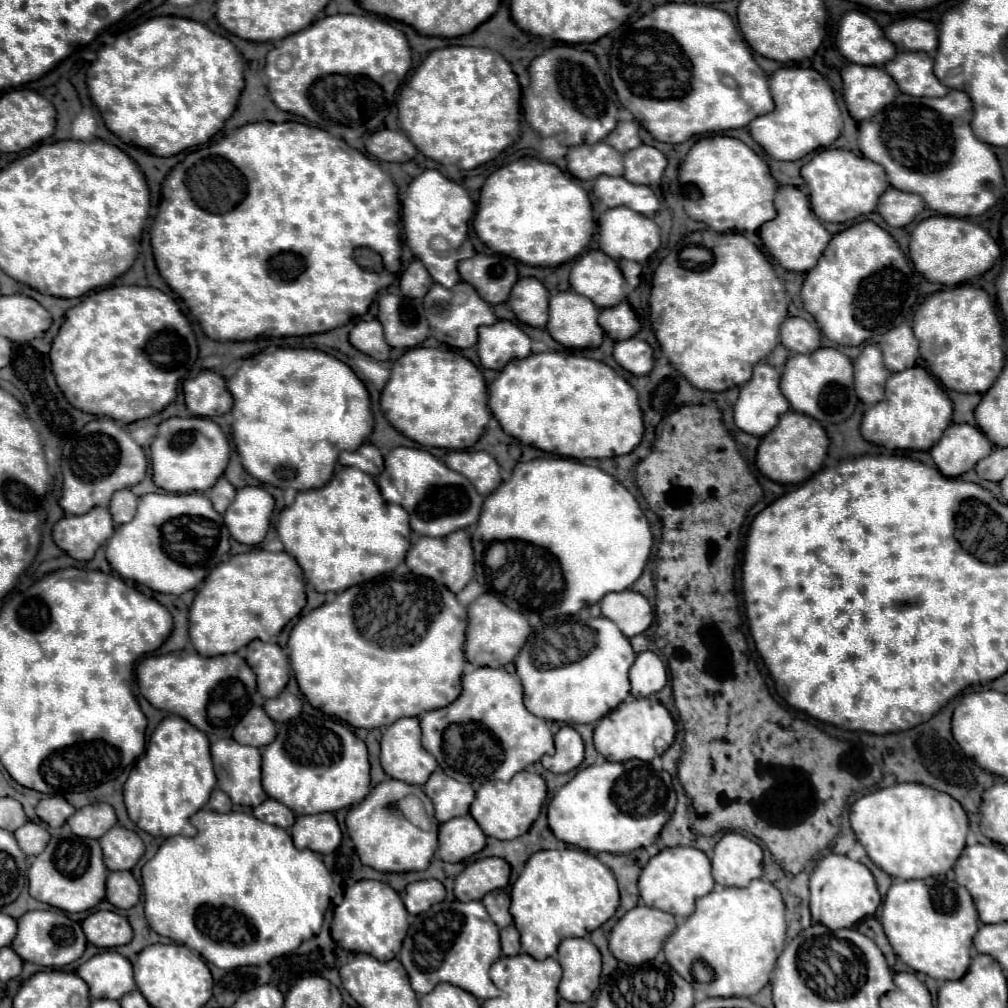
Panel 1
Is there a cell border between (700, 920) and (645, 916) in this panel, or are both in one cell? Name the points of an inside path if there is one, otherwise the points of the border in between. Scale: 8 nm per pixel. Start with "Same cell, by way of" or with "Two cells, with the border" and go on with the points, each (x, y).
Two cells, with the border (662, 953), (662, 948), (665, 944), (665, 941), (675, 932), (675, 929), (678, 927), (679, 922)

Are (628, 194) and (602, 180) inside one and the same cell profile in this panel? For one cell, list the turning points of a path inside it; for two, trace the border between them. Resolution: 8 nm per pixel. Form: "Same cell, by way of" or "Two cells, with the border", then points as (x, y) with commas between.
Same cell, by way of (624, 185)

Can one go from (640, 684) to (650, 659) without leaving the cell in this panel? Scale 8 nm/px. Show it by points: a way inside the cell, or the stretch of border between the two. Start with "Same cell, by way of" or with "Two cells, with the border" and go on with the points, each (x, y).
Same cell, by way of (649, 672)

